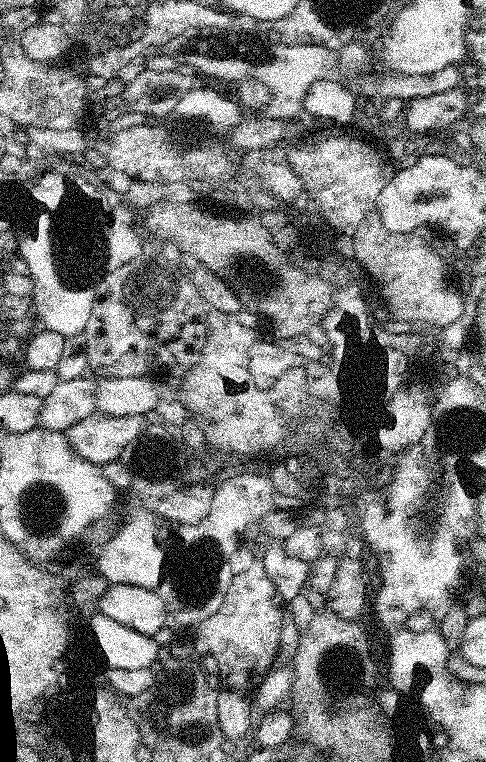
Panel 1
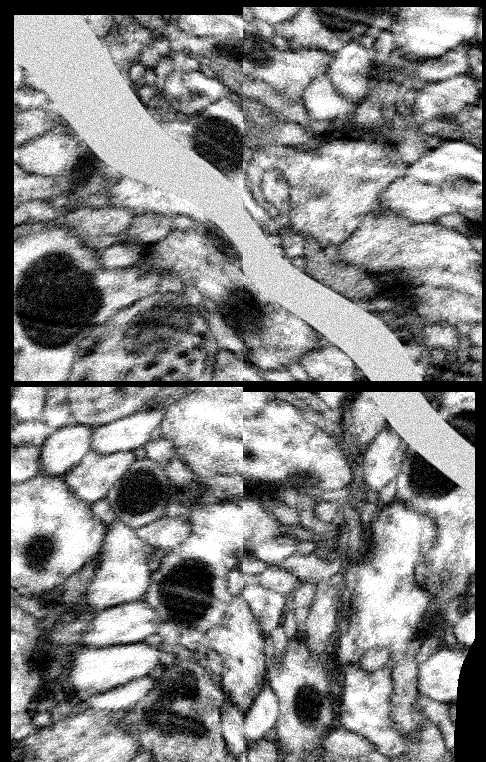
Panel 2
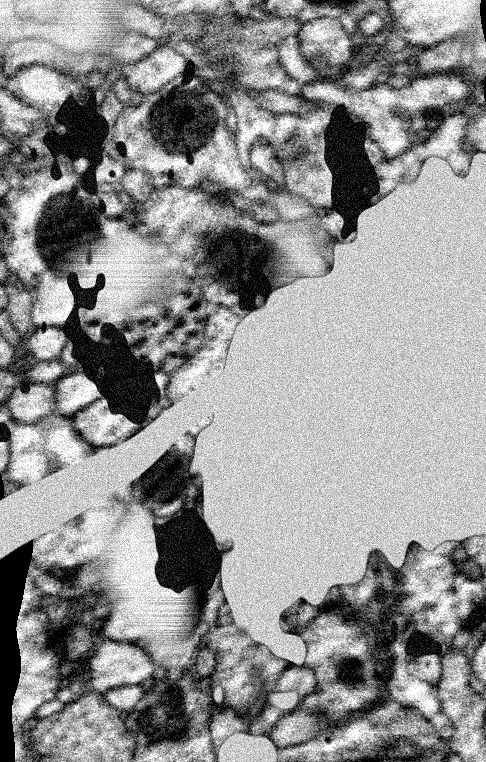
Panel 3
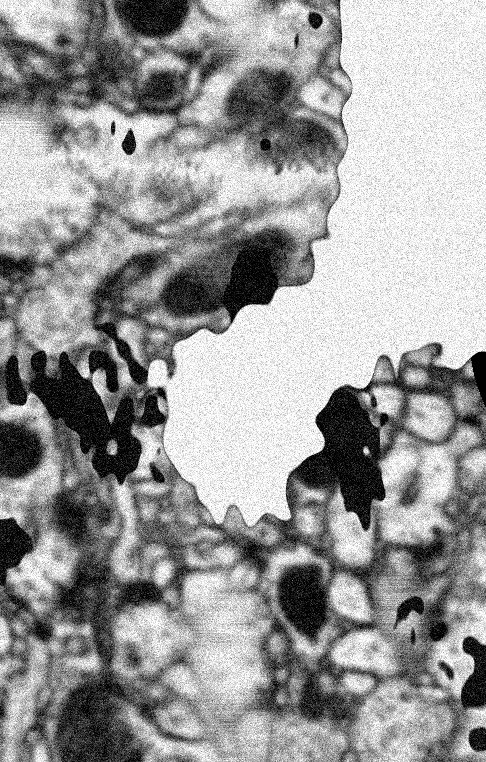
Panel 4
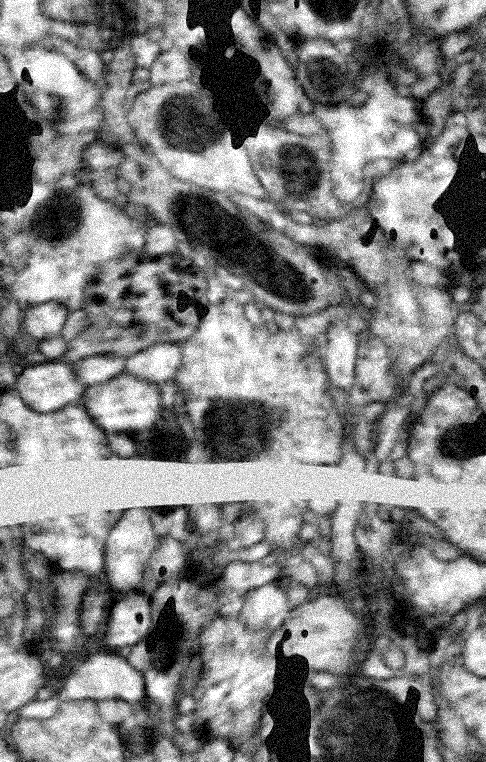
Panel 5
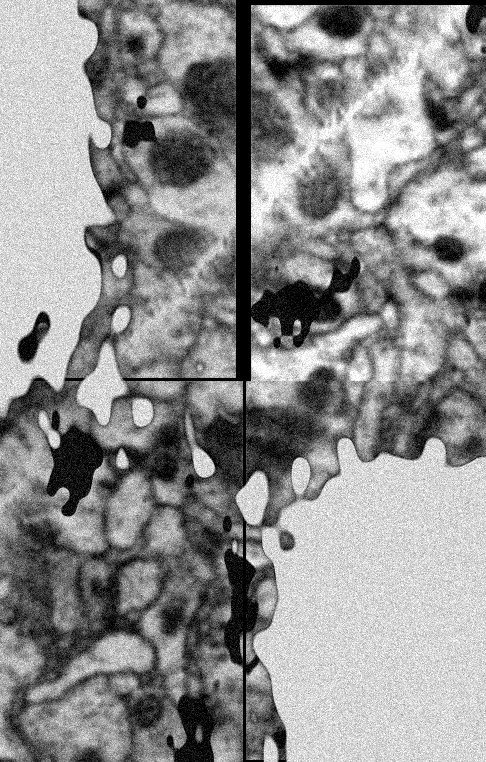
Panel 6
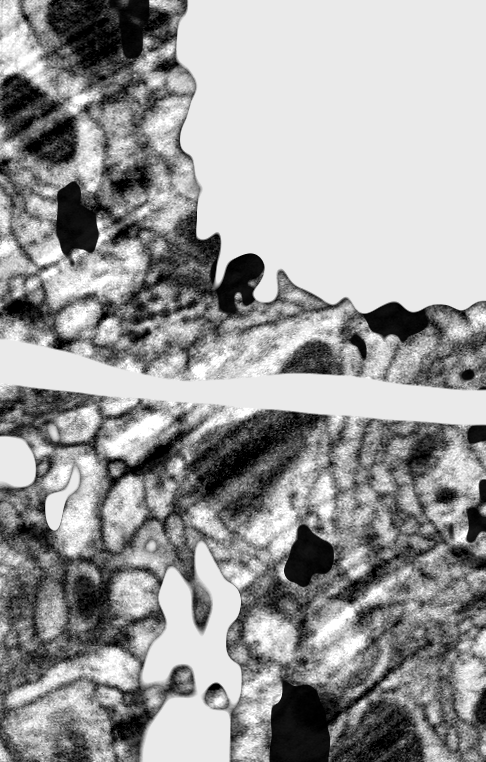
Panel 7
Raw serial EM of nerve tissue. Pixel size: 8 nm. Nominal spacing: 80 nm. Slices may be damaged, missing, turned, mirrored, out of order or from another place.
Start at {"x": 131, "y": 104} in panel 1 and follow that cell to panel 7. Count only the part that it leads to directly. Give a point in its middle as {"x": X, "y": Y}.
{"x": 183, "y": 79}

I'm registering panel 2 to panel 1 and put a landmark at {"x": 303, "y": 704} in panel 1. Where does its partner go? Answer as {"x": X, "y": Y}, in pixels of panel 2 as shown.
{"x": 282, "y": 742}

